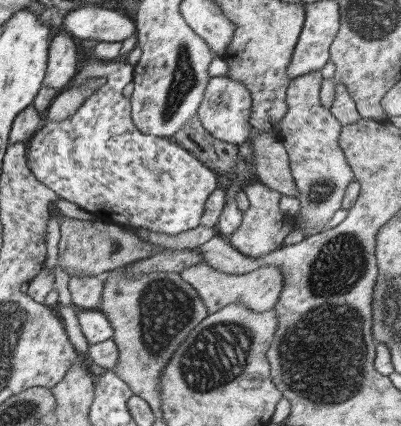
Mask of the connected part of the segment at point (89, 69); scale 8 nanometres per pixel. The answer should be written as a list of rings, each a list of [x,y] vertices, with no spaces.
[[[87,61],[67,88],[78,87],[85,81],[103,78],[105,82],[87,98],[73,116],[67,120],[43,121],[43,125],[27,142],[26,161],[35,178],[47,188],[54,190],[60,198],[90,212],[98,218],[129,229],[145,228],[151,232],[179,234],[198,227],[209,195],[217,187],[218,175],[185,148],[167,137],[143,134],[131,118],[129,99],[123,95],[123,88],[133,80],[134,66],[121,62]]]

